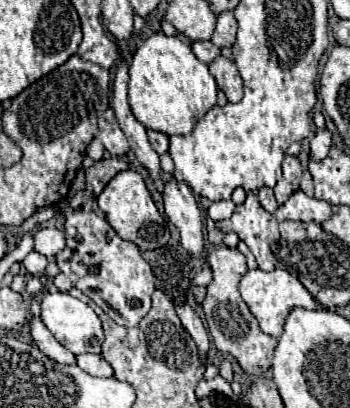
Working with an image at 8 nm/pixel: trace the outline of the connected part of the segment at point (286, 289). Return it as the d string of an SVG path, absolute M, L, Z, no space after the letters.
M261 269L247 271L239 283L239 293L241 293L243 301L247 303L247 307L251 309L251 313L255 315L255 319L259 321L259 327L263 329L263 333L267 333L271 337L281 335L285 319L291 309L295 309L295 307L317 309L319 307L317 301L311 297L311 293L307 293L307 289L301 285L301 281L283 269L275 269L269 273L265 273Z

